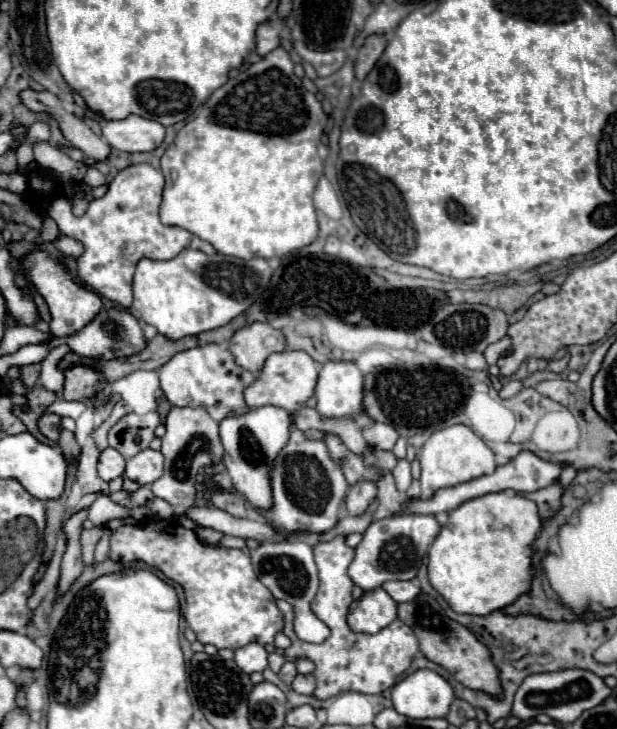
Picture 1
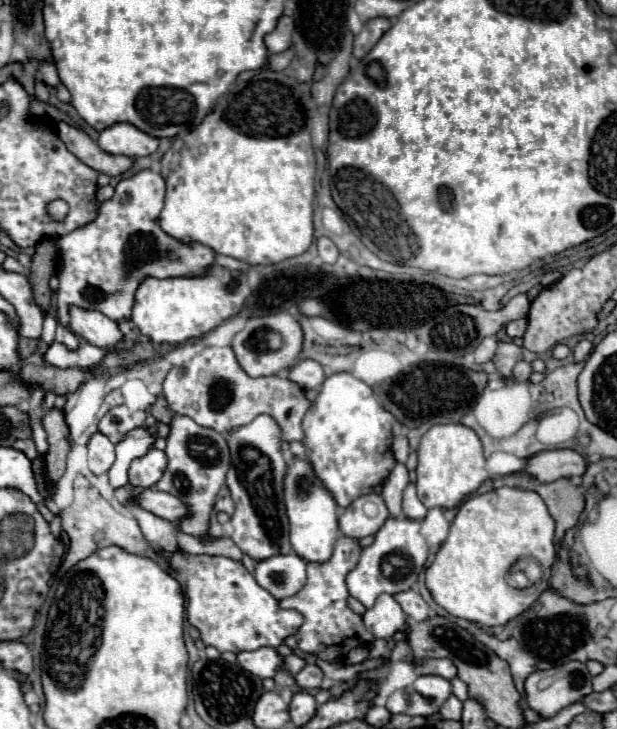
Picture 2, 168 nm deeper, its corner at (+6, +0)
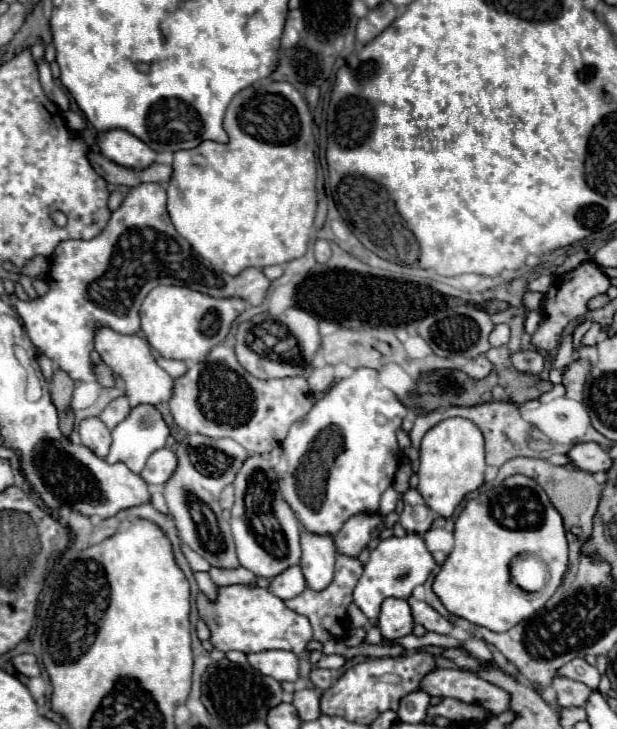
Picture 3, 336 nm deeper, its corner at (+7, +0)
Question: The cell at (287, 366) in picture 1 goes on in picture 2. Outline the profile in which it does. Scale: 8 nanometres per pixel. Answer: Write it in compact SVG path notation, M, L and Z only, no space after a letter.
M304 359L304 361L298 361L292 369L290 369L290 375L288 375L294 383L298 383L302 389L316 389L320 387L320 383L324 383L326 375L324 375L324 369L320 363L312 361L312 359Z

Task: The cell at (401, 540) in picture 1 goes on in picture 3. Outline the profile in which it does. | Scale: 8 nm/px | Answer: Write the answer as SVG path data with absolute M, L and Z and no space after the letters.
M407 533L405 537L393 535L389 539L379 541L379 545L371 551L369 561L365 563L365 571L353 589L353 601L367 615L369 621L375 621L383 599L387 597L407 599L413 587L423 585L433 569L435 569L435 561L427 551L421 533Z

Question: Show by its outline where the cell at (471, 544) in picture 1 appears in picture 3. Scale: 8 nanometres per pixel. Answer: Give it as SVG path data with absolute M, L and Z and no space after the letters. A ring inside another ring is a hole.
M513 475L495 489L471 499L457 517L453 535L455 547L441 565L441 571L433 581L433 591L451 615L491 631L509 631L521 619L527 619L543 607L559 587L567 569L567 539L561 515L557 515L557 509L549 503L545 491L525 475ZM497 519L535 519L537 525L533 529L511 529ZM521 553L539 555L547 563L551 585L537 593L527 593L509 581L509 563Z

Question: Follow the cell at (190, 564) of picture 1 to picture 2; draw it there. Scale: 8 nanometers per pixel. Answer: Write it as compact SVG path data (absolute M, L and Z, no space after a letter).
M174 553L166 555L174 569L186 567L186 599L188 599L188 621L200 631L206 645L222 651L254 651L260 647L280 647L286 637L294 635L304 617L298 611L282 609L266 589L262 589L254 575L238 561L228 557L188 555Z

